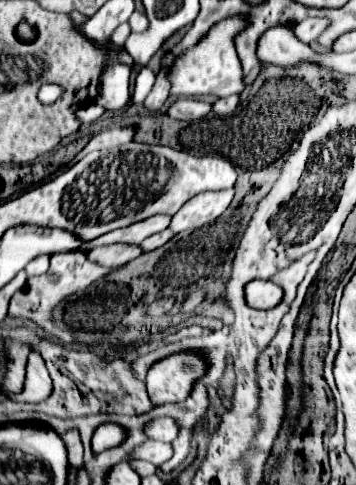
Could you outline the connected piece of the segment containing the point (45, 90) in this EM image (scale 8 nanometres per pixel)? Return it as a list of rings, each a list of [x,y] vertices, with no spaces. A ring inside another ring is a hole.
[[[42,85],[38,97],[44,103],[52,103],[52,101],[56,101],[60,97],[60,93],[62,93],[62,89],[58,85]]]

